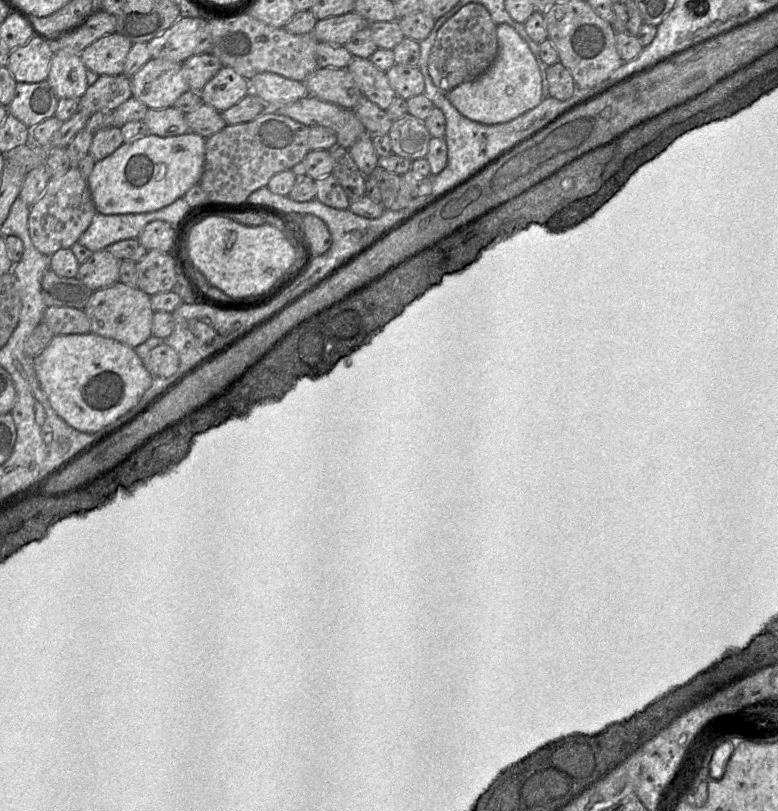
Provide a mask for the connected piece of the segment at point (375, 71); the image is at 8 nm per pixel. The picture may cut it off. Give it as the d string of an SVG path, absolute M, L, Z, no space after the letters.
M352 57L346 68L353 76L363 97L387 110L396 97L386 72L377 68L369 59Z

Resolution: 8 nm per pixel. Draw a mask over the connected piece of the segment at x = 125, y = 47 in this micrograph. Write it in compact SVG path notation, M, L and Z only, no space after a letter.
M113 32L86 47L81 52L81 60L88 70L99 76L120 75L132 46L129 38Z

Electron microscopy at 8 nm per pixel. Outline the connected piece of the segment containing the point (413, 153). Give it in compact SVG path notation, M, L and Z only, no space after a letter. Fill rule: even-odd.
M410 114L393 121L388 133L392 154L410 161L426 158L431 135L425 123Z

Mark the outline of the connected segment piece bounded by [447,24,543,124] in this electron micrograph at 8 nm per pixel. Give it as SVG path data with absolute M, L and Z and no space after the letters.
M508 24L497 25L498 54L492 65L476 79L455 87L447 99L465 117L482 124L508 122L542 101L539 67L527 43Z

